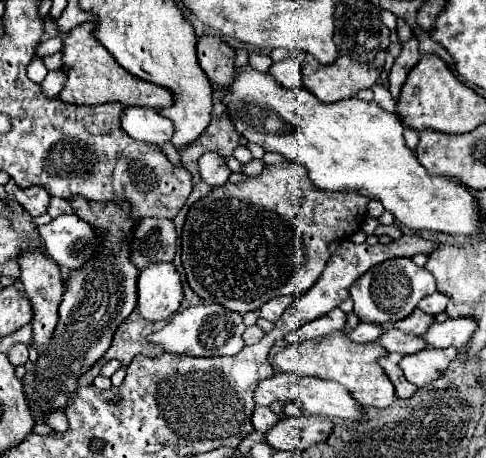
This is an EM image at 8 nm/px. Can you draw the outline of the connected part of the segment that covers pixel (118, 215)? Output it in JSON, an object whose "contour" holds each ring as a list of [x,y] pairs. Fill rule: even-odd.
{"contour":[[[72,196],[68,204],[76,216],[90,222],[90,226],[100,232],[102,244],[82,268],[72,270],[66,278],[64,300],[60,304],[60,318],[54,336],[46,352],[38,356],[34,370],[28,370],[22,378],[26,400],[36,424],[46,424],[46,412],[54,412],[54,408],[66,410],[66,404],[70,404],[68,394],[78,388],[78,378],[106,354],[118,326],[136,310],[138,298],[138,268],[130,264],[130,244],[138,218],[132,214],[130,204],[124,200],[94,204],[84,196]]]}

